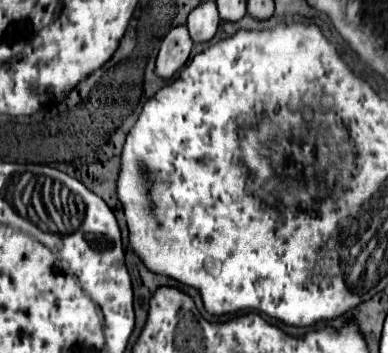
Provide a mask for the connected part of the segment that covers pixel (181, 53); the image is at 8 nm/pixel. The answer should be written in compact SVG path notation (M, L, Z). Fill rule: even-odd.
M178 25L170 29L160 45L160 53L156 59L156 73L160 77L172 77L180 67L182 61L188 61L192 49L192 37L186 25Z

